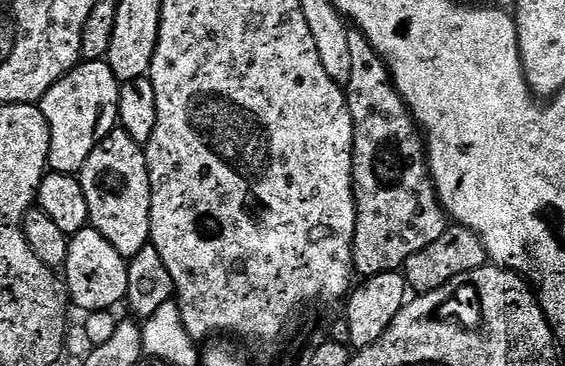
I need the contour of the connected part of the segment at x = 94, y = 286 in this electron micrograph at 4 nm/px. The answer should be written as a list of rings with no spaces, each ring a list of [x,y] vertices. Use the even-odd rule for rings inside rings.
[[[95,226],[84,227],[76,235],[71,236],[68,241],[68,256],[62,268],[62,279],[66,284],[69,300],[81,307],[81,312],[111,311],[119,308],[128,297],[128,259],[98,233]]]

